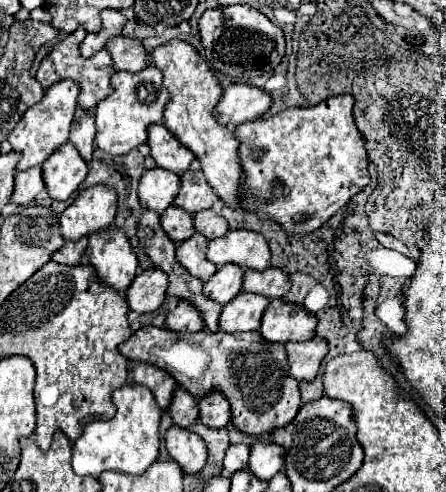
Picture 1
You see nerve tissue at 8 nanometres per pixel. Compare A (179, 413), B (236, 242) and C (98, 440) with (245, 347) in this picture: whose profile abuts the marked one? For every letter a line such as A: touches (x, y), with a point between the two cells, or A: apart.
A: touches (184, 391)
B: apart
C: touches (151, 394)

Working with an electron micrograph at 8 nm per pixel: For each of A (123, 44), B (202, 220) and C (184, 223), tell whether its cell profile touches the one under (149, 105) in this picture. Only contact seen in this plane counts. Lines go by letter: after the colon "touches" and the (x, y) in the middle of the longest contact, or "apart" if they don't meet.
A: touches (131, 72)
B: apart
C: apart

